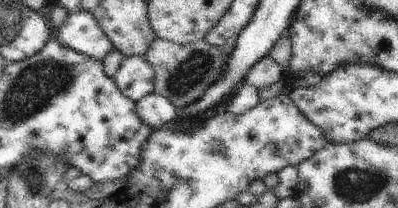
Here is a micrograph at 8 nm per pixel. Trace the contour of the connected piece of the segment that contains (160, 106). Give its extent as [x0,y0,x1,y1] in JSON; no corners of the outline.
[135,92,178,130]

